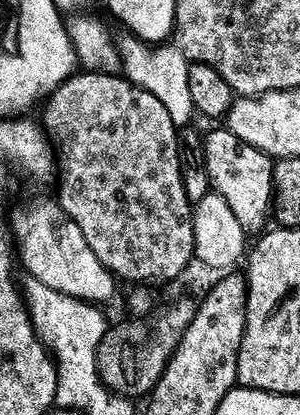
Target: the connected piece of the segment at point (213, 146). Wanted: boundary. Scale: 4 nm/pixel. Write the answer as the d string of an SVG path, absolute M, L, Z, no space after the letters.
M221 129L209 133L208 140L202 146L202 163L206 168L206 175L208 171L209 181L212 182L211 190L221 195L226 205L230 205L244 232L263 232L269 226L268 219L270 223L270 216L274 211L272 156L246 145L246 141L239 139L233 131Z

